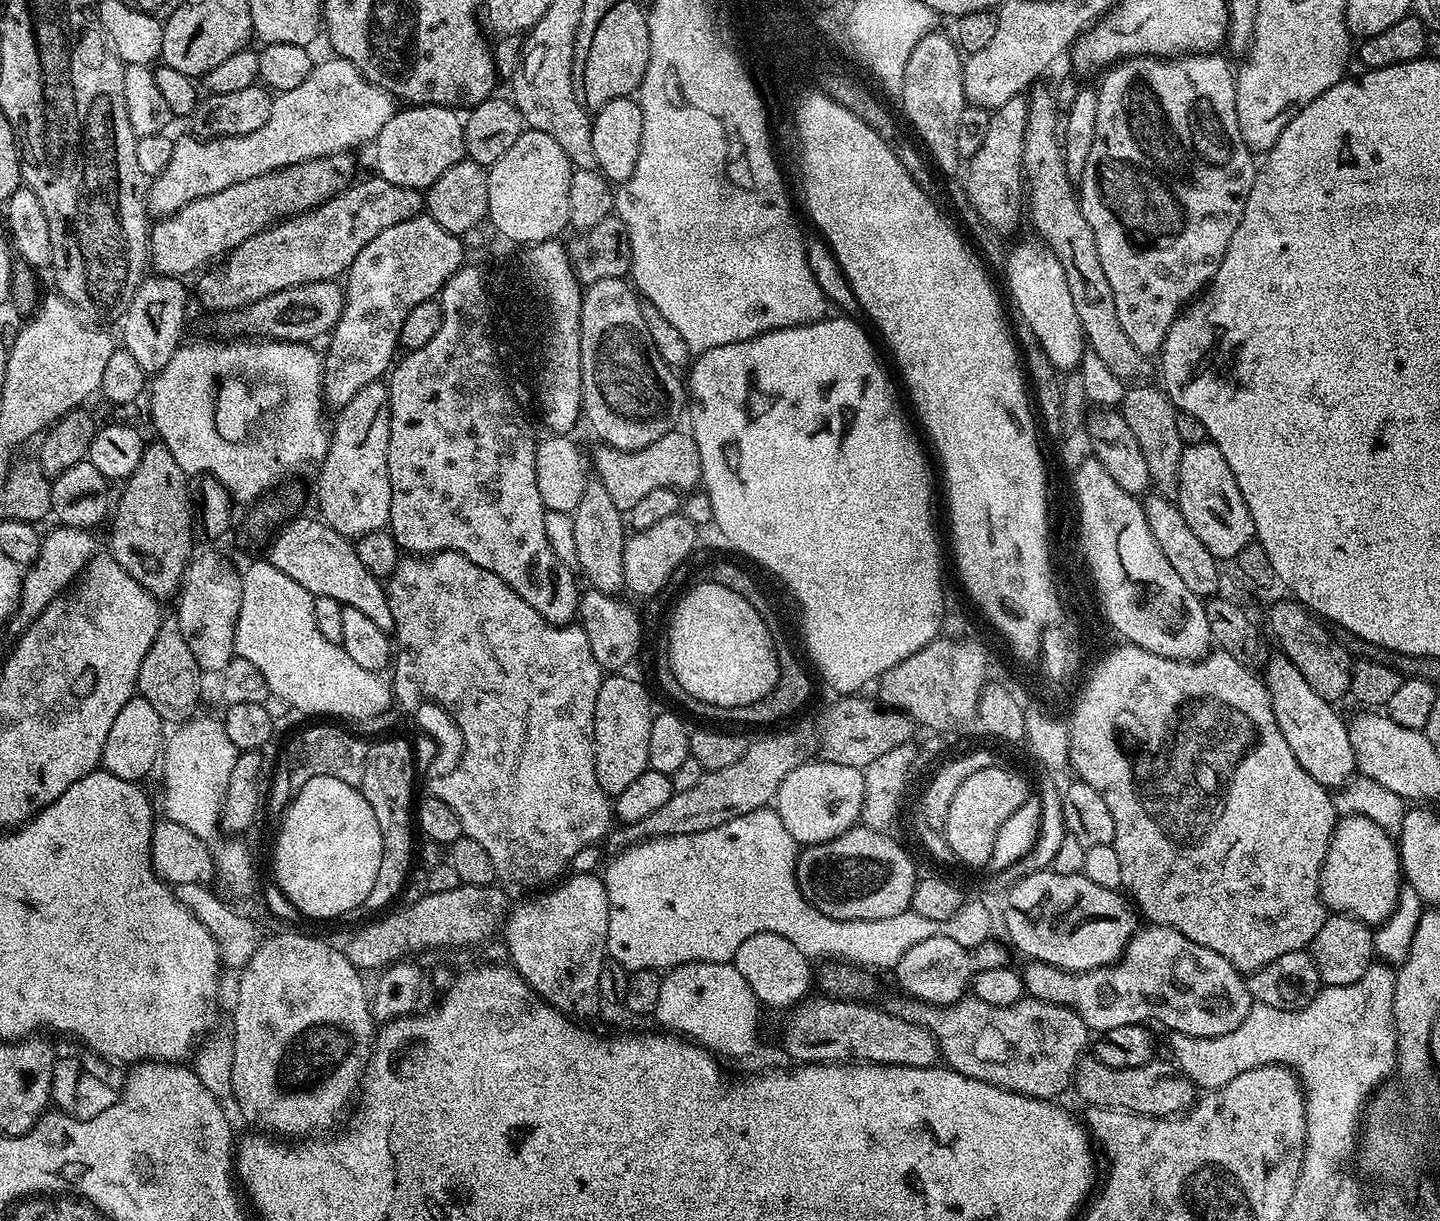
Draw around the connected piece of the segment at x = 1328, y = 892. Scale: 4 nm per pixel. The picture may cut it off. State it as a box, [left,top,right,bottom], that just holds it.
[1320,817,1401,926]

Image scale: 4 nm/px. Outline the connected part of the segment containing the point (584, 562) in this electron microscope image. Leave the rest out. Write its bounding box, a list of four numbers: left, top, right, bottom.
[571,479,626,593]

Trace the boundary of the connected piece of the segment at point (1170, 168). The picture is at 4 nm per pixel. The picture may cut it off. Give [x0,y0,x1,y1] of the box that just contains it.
[1078,54,1258,358]

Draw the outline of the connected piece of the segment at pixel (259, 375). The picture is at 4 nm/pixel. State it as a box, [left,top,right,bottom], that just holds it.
[150,338,330,503]

